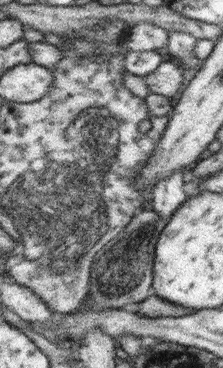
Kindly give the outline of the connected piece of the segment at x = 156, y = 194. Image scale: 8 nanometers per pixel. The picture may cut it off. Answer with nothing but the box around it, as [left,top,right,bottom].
[151,169,185,220]

